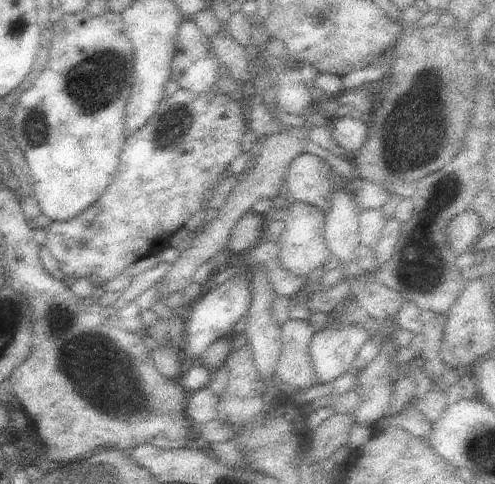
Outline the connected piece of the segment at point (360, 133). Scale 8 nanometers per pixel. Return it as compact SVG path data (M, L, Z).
M345 115L345 118L335 119L331 136L337 146L347 150L349 154L355 156L367 140L367 126L365 126L365 117L354 119Z

